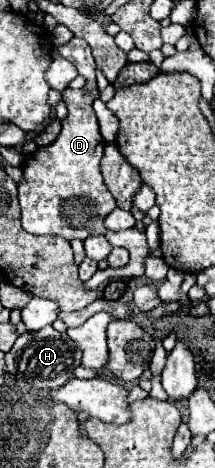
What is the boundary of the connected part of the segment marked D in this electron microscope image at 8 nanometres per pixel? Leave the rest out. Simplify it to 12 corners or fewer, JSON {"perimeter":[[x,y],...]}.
{"perimeter":[[83,89],[59,137],[23,163],[21,223],[83,241],[117,205]]}

